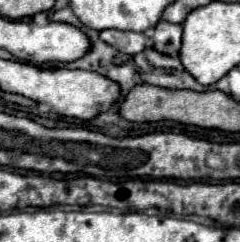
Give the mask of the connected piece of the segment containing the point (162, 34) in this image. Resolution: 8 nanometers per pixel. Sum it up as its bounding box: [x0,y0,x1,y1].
[153,21,181,55]

